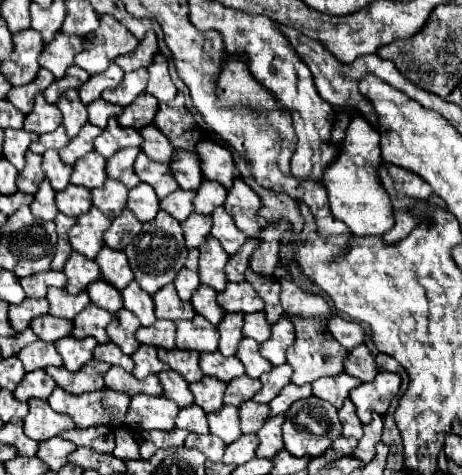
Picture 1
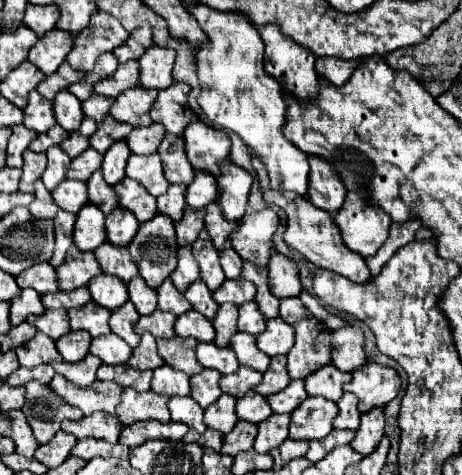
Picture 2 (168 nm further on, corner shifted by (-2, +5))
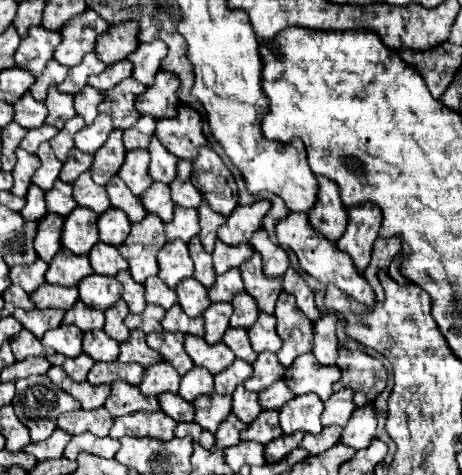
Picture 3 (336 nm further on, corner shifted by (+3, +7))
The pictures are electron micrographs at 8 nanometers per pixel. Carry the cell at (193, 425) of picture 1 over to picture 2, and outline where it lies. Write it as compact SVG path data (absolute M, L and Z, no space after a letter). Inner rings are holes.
M191 396L171 398L169 410L171 410L171 420L173 422L183 422L183 424L195 428L197 432L207 430L205 422L203 422L203 408L197 406L197 402Z

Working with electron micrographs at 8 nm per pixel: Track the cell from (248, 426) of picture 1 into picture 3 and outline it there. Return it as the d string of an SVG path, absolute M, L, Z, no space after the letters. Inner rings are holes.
M242 384L240 388L236 388L234 392L234 402L232 402L232 412L246 424L250 424L260 412L260 404L258 404L258 394L246 390Z

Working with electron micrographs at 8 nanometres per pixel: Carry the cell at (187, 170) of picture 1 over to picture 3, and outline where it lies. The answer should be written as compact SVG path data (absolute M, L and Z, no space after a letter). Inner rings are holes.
M152 138L150 146L148 146L148 152L150 152L148 174L152 176L152 180L170 184L176 176L176 160L178 158L172 158L170 152L156 138Z

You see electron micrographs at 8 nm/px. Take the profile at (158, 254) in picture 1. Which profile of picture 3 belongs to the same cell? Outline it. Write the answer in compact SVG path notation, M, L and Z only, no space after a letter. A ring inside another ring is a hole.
M148 214L142 222L134 224L134 240L130 232L128 240L118 246L122 258L126 258L128 264L132 264L132 272L130 272L132 278L140 284L144 284L148 276L158 272L156 254L166 244L162 226L164 224L158 216Z

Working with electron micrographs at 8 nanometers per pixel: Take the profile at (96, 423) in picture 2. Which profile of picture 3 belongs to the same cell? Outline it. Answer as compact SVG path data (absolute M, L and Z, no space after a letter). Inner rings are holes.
M96 408L96 410L74 410L66 412L56 420L56 426L70 434L82 434L92 432L94 436L108 436L110 428L114 424L114 418L108 410Z

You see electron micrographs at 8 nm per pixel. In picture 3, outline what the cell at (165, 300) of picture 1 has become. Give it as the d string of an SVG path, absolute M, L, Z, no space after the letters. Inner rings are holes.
M150 276L144 282L144 288L146 288L146 302L148 304L156 304L156 306L162 306L168 310L178 302L176 292L172 288L168 288L158 276Z

